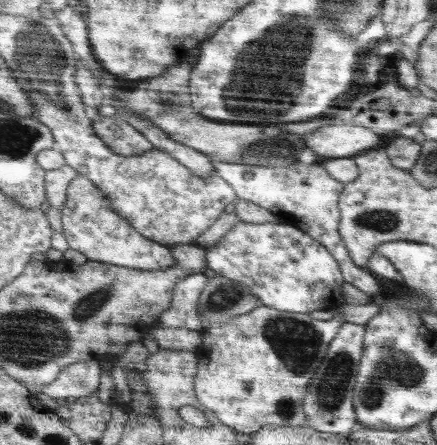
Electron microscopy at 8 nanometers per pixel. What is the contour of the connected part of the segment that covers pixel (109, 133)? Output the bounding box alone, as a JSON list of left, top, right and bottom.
[95,117,153,156]

